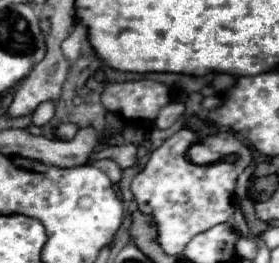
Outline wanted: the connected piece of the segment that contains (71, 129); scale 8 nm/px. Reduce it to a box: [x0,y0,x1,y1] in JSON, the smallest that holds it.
[53,122,79,140]

